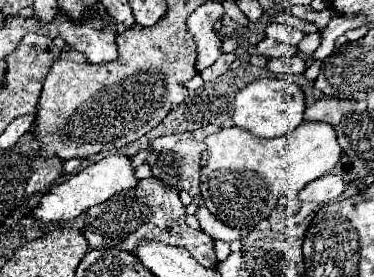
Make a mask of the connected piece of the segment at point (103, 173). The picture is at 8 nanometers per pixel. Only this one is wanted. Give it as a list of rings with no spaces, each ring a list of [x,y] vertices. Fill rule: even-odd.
[[[107,156],[91,166],[87,166],[85,170],[77,172],[75,176],[71,176],[69,180],[53,186],[41,200],[39,204],[31,210],[31,216],[39,222],[61,222],[61,220],[73,220],[79,214],[83,214],[85,210],[89,210],[91,206],[103,204],[105,200],[109,200],[113,194],[127,190],[131,186],[137,186],[137,178],[135,178],[135,170],[131,168],[131,158],[127,156]]]

